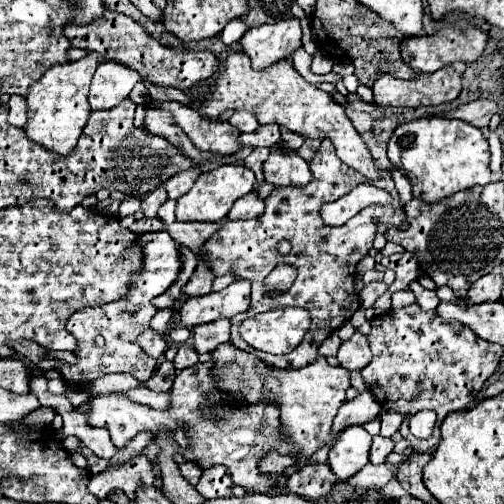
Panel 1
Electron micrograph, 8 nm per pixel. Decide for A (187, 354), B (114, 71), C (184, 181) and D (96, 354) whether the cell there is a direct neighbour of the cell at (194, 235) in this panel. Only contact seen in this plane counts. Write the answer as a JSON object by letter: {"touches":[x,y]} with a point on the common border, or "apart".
{"A":"apart","B":"apart","C":"apart","D":{"touches":[172,238]}}

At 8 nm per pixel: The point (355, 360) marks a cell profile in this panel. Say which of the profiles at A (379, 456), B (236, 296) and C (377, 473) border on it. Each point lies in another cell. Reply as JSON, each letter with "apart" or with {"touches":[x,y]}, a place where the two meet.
{"A":"apart","B":"apart","C":"apart"}

